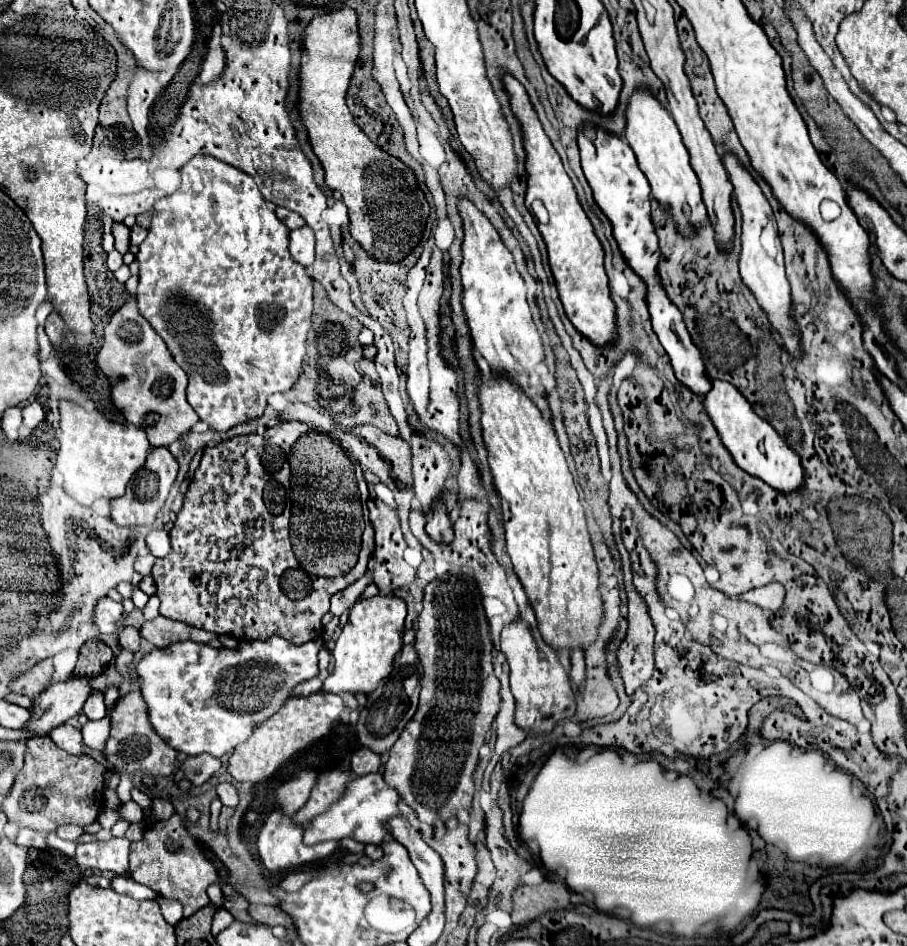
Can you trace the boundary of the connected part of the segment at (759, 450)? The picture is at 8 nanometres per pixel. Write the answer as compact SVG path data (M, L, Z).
M714 380L714 388L702 398L702 402L722 438L722 444L742 470L764 480L782 494L792 494L804 488L804 466L800 462L800 454L786 444L786 438L778 434L772 424L754 414L752 406L732 384Z

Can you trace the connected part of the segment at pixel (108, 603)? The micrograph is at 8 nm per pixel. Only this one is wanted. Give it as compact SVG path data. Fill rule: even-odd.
M104 598L98 602L94 622L100 628L100 632L112 634L112 632L124 628L124 620L126 620L126 612L120 602L114 602L110 598Z

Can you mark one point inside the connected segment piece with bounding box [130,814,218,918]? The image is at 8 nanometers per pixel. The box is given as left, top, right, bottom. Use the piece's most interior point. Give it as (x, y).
(168, 860)

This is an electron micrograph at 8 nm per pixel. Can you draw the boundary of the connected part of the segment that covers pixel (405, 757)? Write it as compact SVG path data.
M458 574L446 580L434 580L426 586L424 610L418 616L414 646L424 666L420 706L396 744L390 748L384 780L396 788L400 798L418 814L422 822L432 824L434 818L438 818L442 824L446 824L450 818L458 818L458 810L470 810L472 806L476 788L472 776L478 764L478 750L486 742L500 706L500 682L492 668L494 646L490 646L488 638L488 620L482 606L482 594L472 578Z

